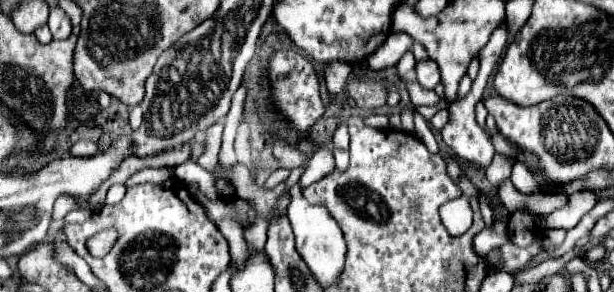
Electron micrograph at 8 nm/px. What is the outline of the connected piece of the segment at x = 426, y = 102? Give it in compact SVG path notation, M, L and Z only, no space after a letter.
M400 78L400 80L406 84L412 106L434 106L436 102L440 102L440 98L436 96L434 90L422 88L416 80L404 80L404 78Z

